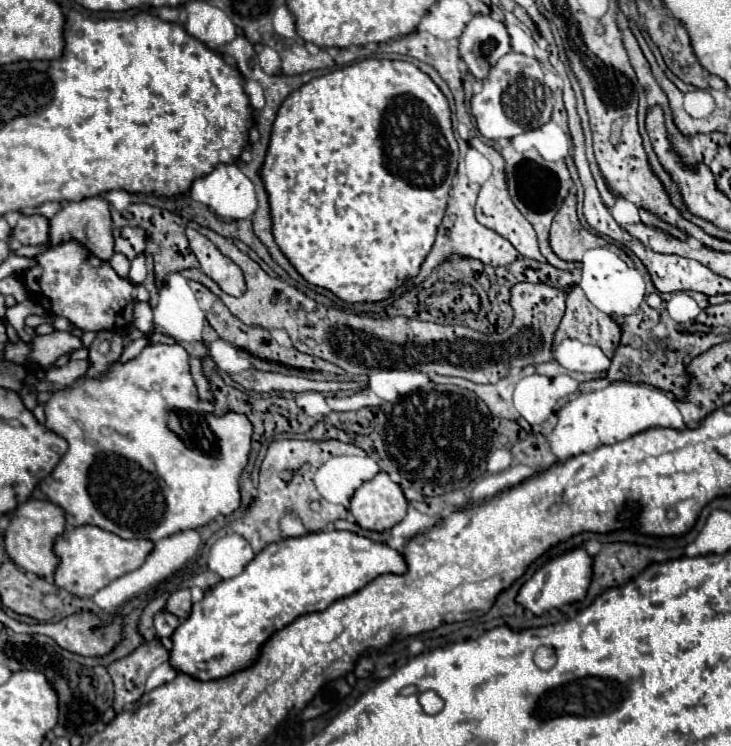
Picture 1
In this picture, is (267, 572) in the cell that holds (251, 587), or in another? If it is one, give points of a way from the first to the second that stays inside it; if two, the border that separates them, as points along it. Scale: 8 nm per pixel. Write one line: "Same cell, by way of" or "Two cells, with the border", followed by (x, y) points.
Same cell, by way of (257, 580)

